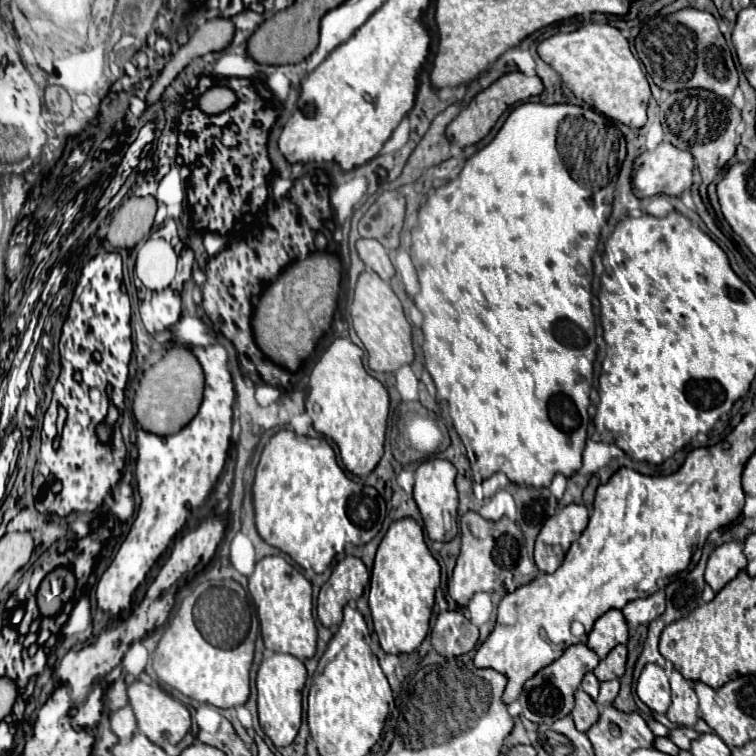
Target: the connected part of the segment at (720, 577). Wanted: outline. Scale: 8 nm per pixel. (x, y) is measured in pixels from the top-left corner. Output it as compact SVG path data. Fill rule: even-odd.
M736 541L724 543L712 551L706 563L706 583L714 591L720 591L744 567L746 567L746 557L742 553L742 547Z

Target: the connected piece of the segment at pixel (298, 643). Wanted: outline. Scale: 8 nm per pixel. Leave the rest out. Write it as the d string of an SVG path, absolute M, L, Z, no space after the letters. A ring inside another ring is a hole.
M270 555L256 563L256 571L250 575L248 589L256 603L260 631L266 649L278 653L290 653L298 659L310 659L316 653L316 625L312 617L312 585L310 581L284 557Z

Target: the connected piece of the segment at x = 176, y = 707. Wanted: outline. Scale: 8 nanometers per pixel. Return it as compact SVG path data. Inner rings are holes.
M134 681L128 687L128 697L130 697L130 705L134 709L134 715L138 719L138 729L156 745L164 745L164 743L178 743L184 739L184 735L190 729L190 711L172 695L168 695L164 689L142 683L142 681Z

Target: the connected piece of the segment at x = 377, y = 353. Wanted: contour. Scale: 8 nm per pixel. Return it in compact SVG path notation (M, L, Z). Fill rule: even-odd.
M364 271L358 277L350 315L352 315L354 329L368 351L368 367L372 371L394 373L402 365L408 365L414 361L412 327L408 323L408 319L404 317L400 299L396 297L396 293L392 291L392 287L386 281L382 281L378 275L374 275L374 271Z

